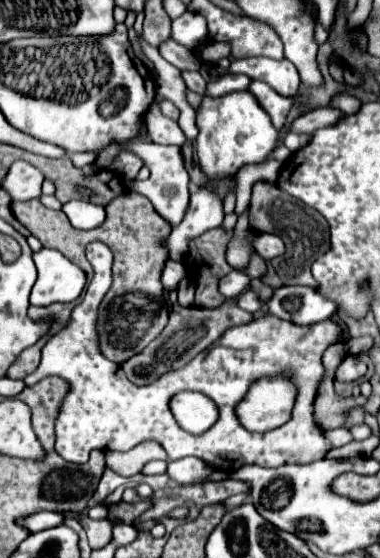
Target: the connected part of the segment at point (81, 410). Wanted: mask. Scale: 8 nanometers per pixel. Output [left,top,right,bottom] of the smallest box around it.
[24,243,344,473]

